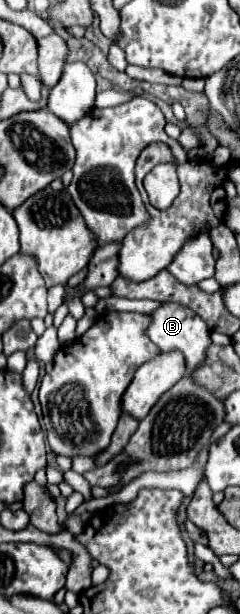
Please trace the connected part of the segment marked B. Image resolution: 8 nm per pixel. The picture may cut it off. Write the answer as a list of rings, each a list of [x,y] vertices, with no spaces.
[[[162,302],[160,308],[156,308],[154,312],[150,312],[150,324],[146,328],[146,336],[162,350],[168,352],[170,348],[178,348],[188,364],[188,374],[194,372],[200,366],[200,360],[204,360],[204,352],[206,348],[212,344],[210,342],[210,330],[206,328],[206,324],[200,320],[198,314],[194,314],[190,308],[180,306],[176,302]]]

